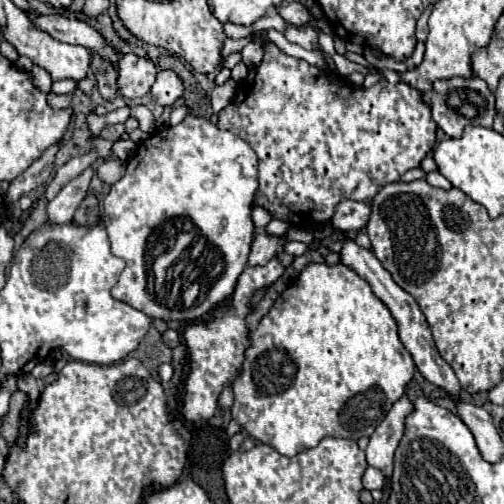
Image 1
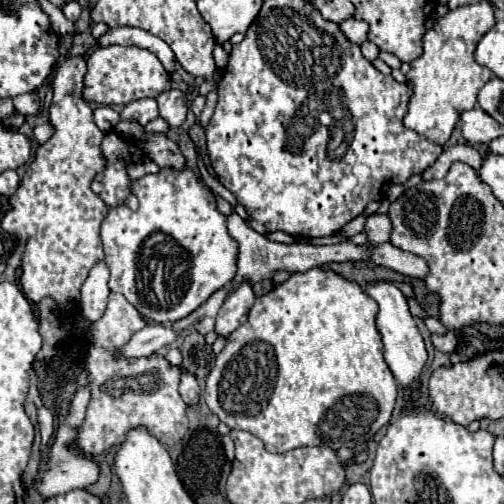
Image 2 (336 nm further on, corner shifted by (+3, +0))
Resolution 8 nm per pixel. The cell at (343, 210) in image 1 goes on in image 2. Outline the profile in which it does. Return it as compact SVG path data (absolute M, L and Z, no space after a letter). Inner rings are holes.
M373 214L365 220L365 234L371 244L383 244L389 240L391 222L387 214Z

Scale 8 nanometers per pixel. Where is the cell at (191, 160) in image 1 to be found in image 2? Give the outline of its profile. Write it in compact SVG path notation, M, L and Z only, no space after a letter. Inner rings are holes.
M185 164L183 170L165 166L157 174L145 174L131 182L131 192L139 198L139 210L131 210L125 204L109 208L101 224L105 262L111 270L109 288L121 292L145 320L157 324L181 320L235 278L235 256L239 248L235 248L235 240L227 232L227 218L217 210L215 194L197 178L191 166Z

